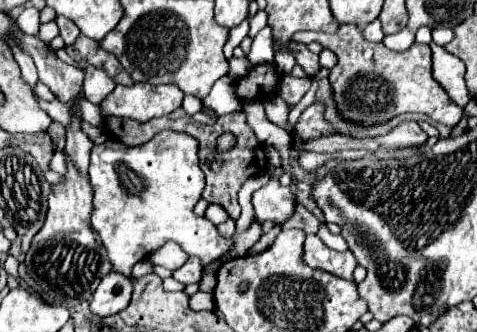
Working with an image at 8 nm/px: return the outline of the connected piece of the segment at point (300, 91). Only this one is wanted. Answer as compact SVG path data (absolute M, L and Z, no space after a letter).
M286 75L286 77L282 77L280 83L278 83L278 95L280 95L290 107L294 107L294 105L302 99L302 95L310 89L310 85L312 85L310 79L296 79L296 77L292 77L292 75Z

